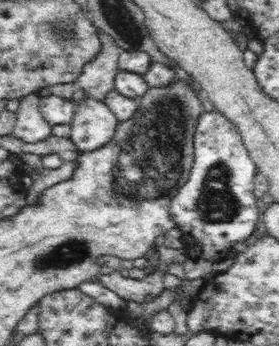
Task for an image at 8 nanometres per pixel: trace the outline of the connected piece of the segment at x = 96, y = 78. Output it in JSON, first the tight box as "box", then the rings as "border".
{"box":[76,30,124,103],"border":[[[101,30],[100,36],[104,42],[103,53],[85,66],[84,72],[78,77],[76,83],[84,89],[87,96],[99,103],[104,103],[106,95],[115,90],[114,81],[116,75],[122,71],[119,60],[124,49]]]}

